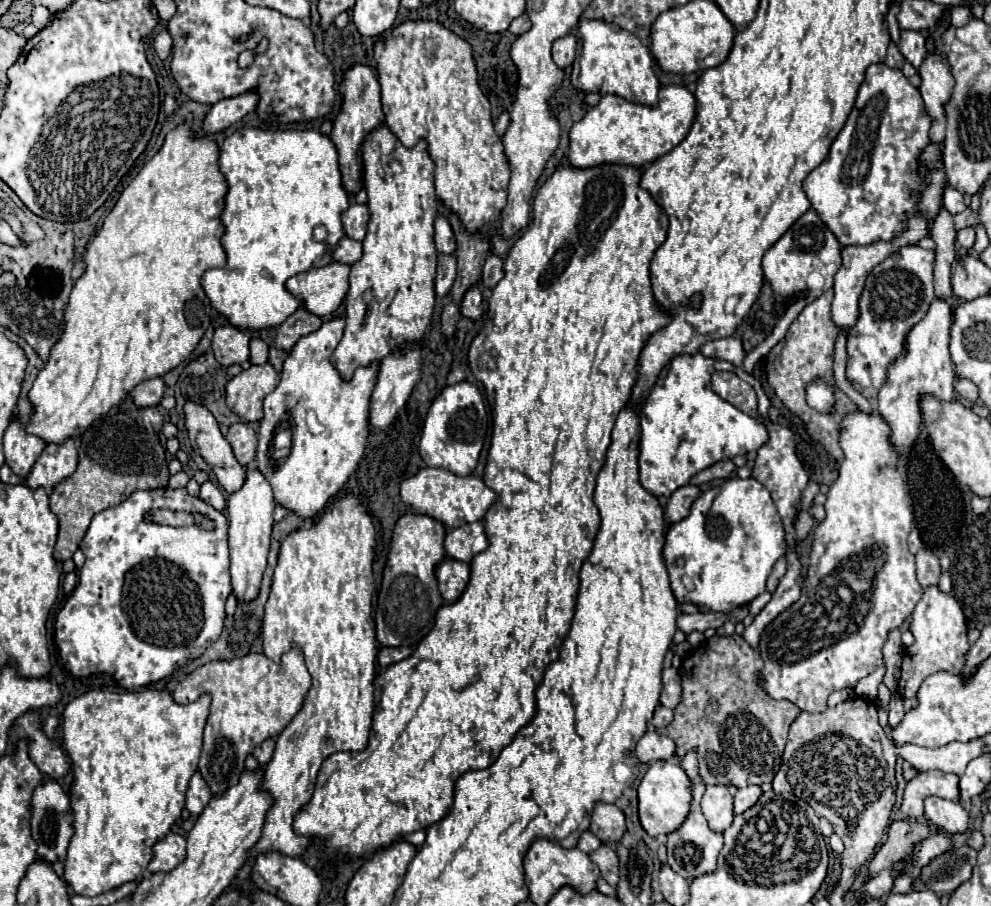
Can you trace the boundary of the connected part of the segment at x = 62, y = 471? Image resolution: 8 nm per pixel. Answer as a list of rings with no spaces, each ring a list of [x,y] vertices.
[[[68,440],[62,446],[48,444],[42,452],[42,456],[36,460],[34,470],[28,474],[26,484],[28,488],[44,488],[52,490],[52,486],[64,482],[64,478],[70,478],[78,466],[76,446],[72,440]]]

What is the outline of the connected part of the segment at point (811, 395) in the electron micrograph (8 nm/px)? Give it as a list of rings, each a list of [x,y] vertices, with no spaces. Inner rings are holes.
[[[813,380],[806,386],[806,402],[818,412],[828,412],[834,402],[832,388],[826,386],[822,380]]]

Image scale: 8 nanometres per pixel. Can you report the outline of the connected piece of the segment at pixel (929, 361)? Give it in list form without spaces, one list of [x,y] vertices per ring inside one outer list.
[[[934,298],[926,316],[908,332],[904,354],[900,354],[900,358],[896,358],[892,366],[888,366],[888,380],[878,394],[878,412],[890,424],[892,428],[890,438],[900,454],[908,452],[912,442],[920,434],[922,416],[918,408],[918,396],[934,394],[940,400],[954,398],[954,368],[948,350],[950,326],[952,326],[950,302],[946,298]]]

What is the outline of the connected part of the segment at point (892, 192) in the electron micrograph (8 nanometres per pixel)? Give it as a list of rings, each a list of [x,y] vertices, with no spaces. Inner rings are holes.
[[[886,64],[868,66],[864,86],[860,88],[858,94],[860,96],[856,98],[856,104],[844,128],[830,146],[830,154],[804,180],[804,192],[812,208],[818,212],[822,222],[832,230],[832,234],[844,246],[850,244],[864,246],[878,240],[890,240],[892,236],[900,234],[900,230],[904,228],[904,218],[908,214],[914,214],[916,210],[924,210],[932,220],[938,214],[938,208],[942,204],[940,198],[946,186],[946,174],[942,170],[930,172],[928,178],[916,174],[918,154],[928,144],[928,130],[932,120],[924,110],[924,102],[918,88],[914,88],[908,82],[902,70],[892,70]],[[918,188],[922,188],[920,202],[914,200],[914,190]]]

